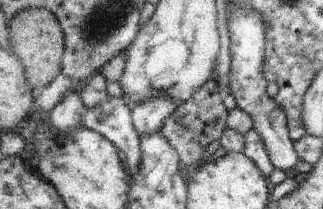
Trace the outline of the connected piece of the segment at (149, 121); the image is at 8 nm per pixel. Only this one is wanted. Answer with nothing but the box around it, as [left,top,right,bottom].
[132,97,178,137]

